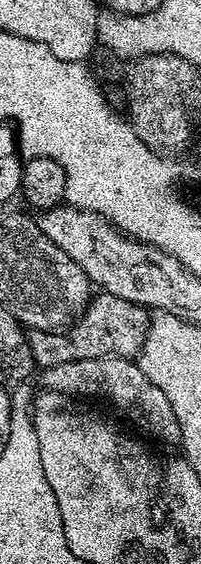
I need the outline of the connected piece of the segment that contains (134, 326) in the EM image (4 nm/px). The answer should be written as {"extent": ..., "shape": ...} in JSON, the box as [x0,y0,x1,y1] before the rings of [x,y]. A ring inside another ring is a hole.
{"extent":[28,292,151,370],"shape":[[[99,292],[73,325],[61,331],[29,330],[28,340],[30,350],[34,355],[34,364],[47,370],[54,365],[72,363],[80,359],[137,358],[138,354],[142,352],[146,332],[150,329],[150,318],[151,314],[143,306],[133,305],[128,299],[120,299],[111,293]]]}

